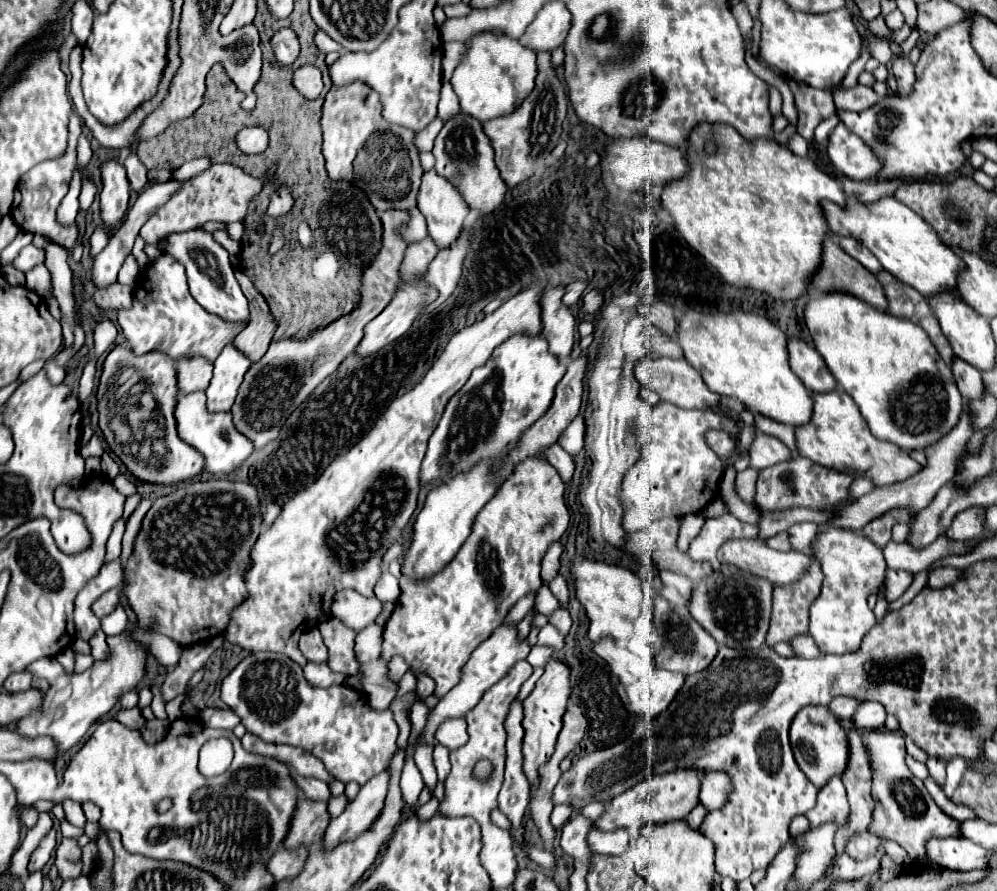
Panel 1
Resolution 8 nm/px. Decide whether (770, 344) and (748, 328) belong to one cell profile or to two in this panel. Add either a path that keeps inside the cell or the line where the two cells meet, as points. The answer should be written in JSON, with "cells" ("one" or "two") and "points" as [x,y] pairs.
{"cells":"one","points":[[759,335]]}

